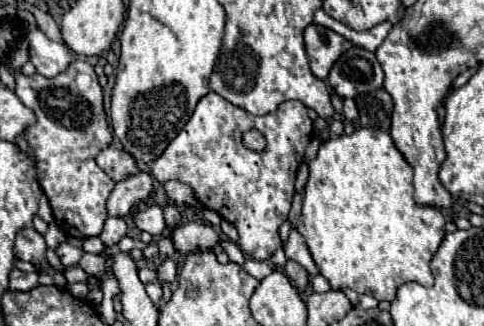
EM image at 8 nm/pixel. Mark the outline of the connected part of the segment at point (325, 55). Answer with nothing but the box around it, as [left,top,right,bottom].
[305,23,353,79]

